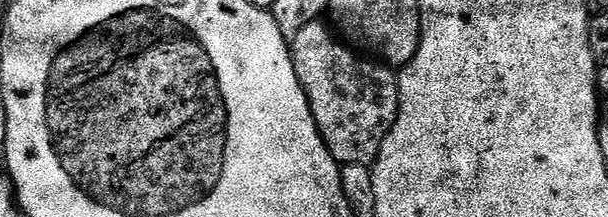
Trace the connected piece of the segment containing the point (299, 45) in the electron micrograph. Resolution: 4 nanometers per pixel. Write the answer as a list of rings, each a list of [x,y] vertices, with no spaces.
[[[323,20],[306,23],[306,27],[291,38],[294,71],[330,155],[334,155],[341,166],[371,167],[396,122],[400,110],[400,83],[389,66],[361,55],[324,24]]]

